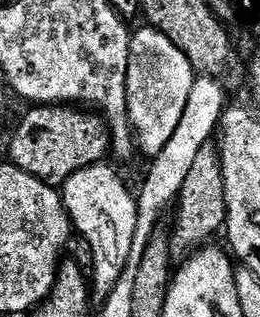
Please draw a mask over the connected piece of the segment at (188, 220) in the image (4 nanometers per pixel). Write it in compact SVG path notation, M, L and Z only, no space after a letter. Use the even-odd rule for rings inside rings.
M210 141L201 149L192 164L192 168L183 183L177 198L177 219L170 234L170 252L175 256L189 255L204 246L218 230L226 226L226 186L223 185L219 147Z

